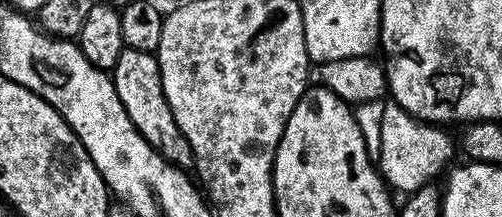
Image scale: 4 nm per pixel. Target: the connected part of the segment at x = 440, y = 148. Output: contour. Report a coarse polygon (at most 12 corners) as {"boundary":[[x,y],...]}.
{"boundary":[[385,101],[378,172],[408,195],[448,168],[456,142]]}

